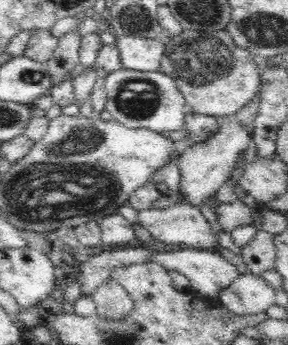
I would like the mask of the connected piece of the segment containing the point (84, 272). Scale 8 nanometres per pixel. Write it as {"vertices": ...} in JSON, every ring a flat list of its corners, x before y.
{"vertices":[[143,247,124,248,121,250,104,250,90,256,80,265,77,283,81,285,80,296,91,296,96,287,112,278,115,268,151,262,153,250]]}

